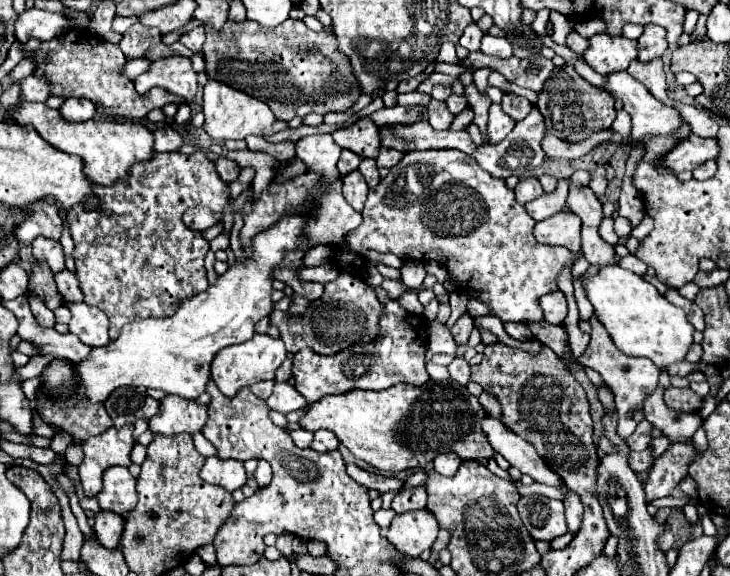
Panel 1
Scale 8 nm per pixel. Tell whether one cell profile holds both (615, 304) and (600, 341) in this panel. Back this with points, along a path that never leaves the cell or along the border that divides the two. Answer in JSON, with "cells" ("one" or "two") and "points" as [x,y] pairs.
{"cells":"two","points":[[594,314],[603,323],[608,334],[611,336],[612,342],[615,343],[619,351],[632,358],[650,359],[661,370]]}

